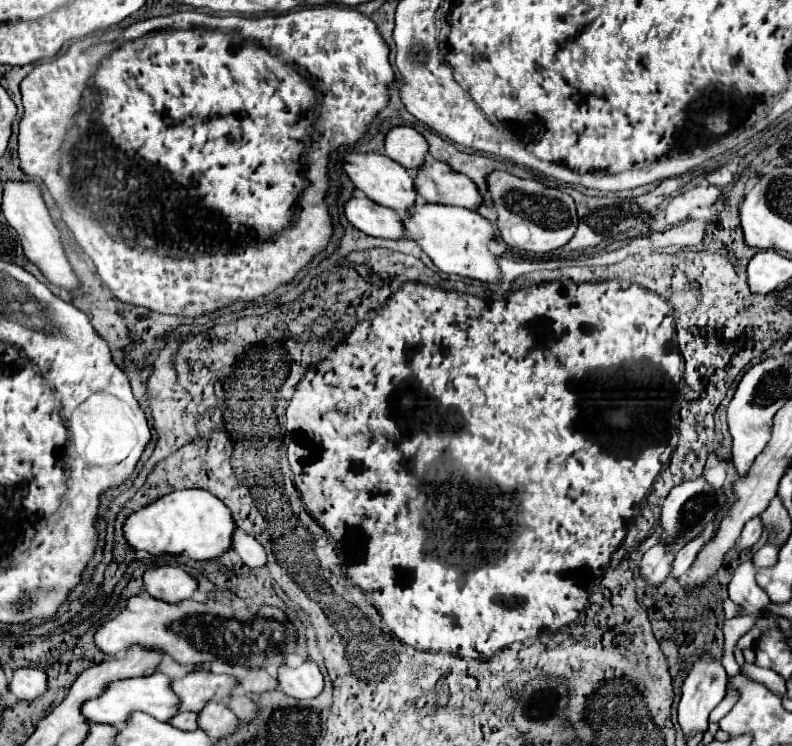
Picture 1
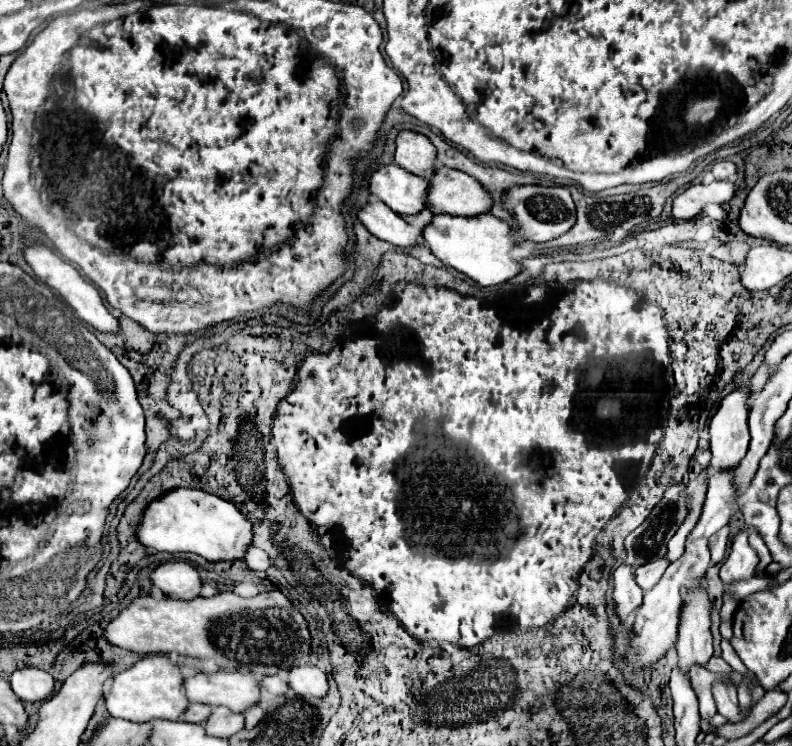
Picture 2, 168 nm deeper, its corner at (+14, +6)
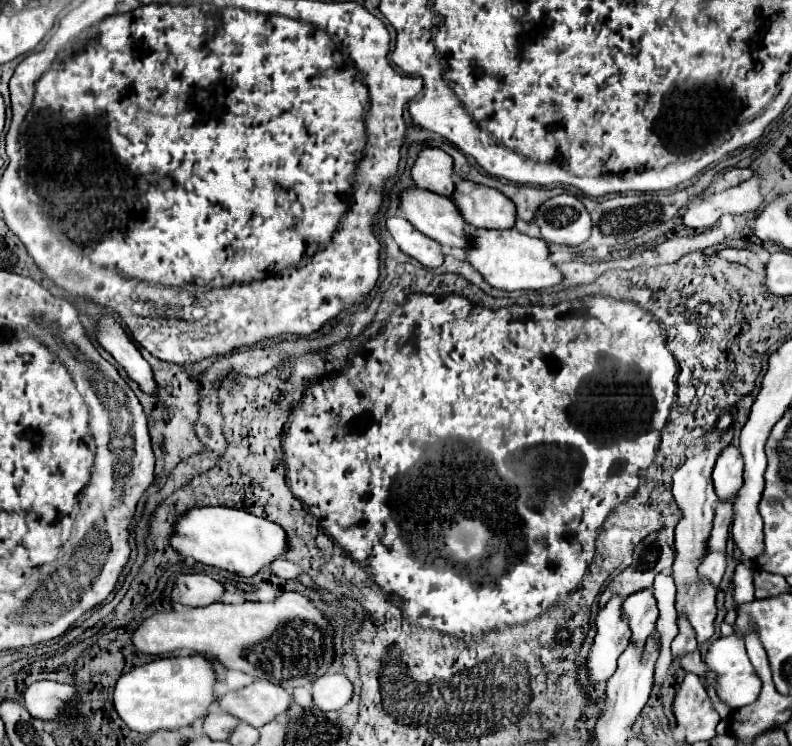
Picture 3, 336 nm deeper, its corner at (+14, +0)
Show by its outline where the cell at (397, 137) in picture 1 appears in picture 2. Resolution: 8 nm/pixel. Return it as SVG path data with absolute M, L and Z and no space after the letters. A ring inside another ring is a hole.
M404 130L396 138L396 164L406 168L408 172L422 176L422 178L432 178L436 172L434 166L436 160L436 146L418 132Z

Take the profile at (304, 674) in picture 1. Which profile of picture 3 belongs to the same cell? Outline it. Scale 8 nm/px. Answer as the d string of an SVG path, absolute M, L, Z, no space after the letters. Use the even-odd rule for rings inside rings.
M334 674L334 678L330 680L330 676L320 676L312 682L312 698L316 704L320 704L320 710L340 710L352 694L352 684L344 674Z

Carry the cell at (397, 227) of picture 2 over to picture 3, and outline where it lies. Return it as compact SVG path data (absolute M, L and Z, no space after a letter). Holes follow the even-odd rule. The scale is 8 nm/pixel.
M390 216L386 220L386 230L398 244L398 248L418 260L426 268L438 268L444 262L444 254L440 252L440 244L418 232L408 220L402 216Z

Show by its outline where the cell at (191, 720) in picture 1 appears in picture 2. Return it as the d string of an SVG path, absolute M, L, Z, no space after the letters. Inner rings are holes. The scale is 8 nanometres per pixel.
M190 704L188 712L184 712L182 718L186 722L200 722L200 724L204 724L210 714L212 714L212 706L208 706L208 704Z

